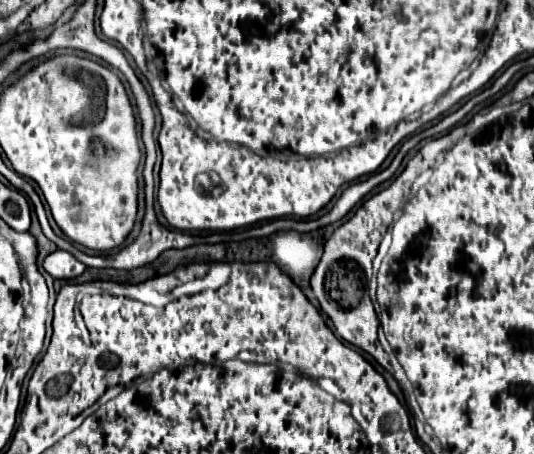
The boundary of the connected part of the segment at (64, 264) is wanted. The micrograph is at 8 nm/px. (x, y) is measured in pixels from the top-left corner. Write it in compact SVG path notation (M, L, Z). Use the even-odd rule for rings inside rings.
M56 250L52 254L46 256L44 260L44 270L52 276L52 278L58 278L58 280L70 280L70 278L76 278L80 276L86 266L76 260L70 252L64 252L64 250Z

